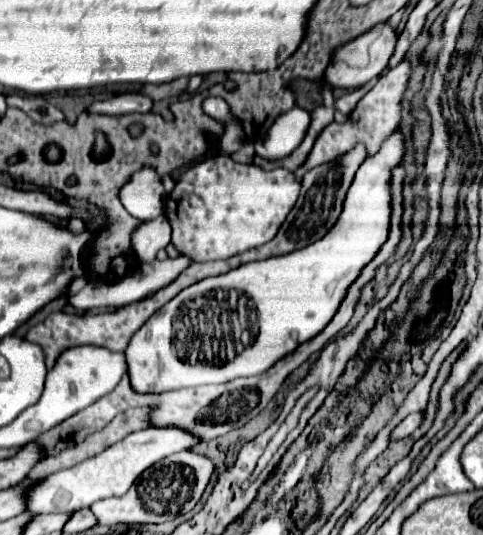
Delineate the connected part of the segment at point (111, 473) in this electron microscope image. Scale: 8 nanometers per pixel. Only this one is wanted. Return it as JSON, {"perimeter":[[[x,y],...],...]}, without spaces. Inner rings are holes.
{"perimeter":[[[148,427],[136,431],[126,439],[114,443],[100,455],[42,479],[42,483],[38,483],[28,491],[28,511],[32,513],[78,511],[82,507],[90,507],[100,499],[124,495],[142,471],[146,471],[148,467],[152,467],[154,463],[172,453],[192,449],[196,443],[200,443],[200,437],[194,437],[192,433],[182,431],[180,427]]]}

